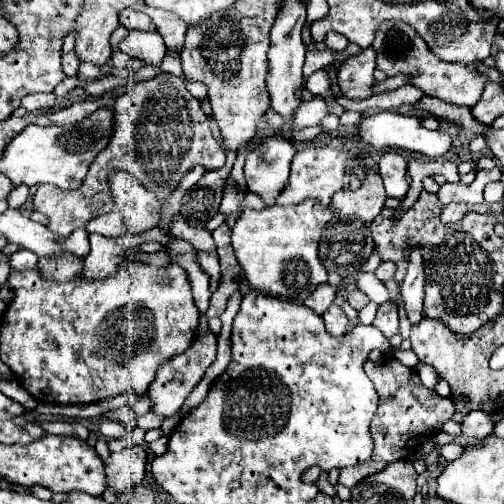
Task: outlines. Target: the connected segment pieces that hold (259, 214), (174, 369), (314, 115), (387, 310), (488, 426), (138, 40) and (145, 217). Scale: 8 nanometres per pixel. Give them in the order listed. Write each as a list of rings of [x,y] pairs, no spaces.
[[[311,199],[287,207],[273,205],[263,211],[245,209],[231,229],[231,245],[249,285],[261,293],[303,303],[319,285],[327,283],[327,271],[317,257],[317,245],[331,217],[329,207],[319,207]]]
[[[205,331],[195,337],[195,343],[183,355],[177,355],[175,359],[171,359],[163,367],[159,367],[157,377],[148,389],[148,395],[152,401],[151,411],[161,417],[175,415],[181,409],[187,395],[193,391],[193,387],[201,381],[207,367],[215,361],[215,355],[217,355],[217,339],[211,331]]]
[[[315,95],[311,101],[303,101],[299,105],[299,109],[295,111],[291,131],[301,131],[305,127],[317,125],[325,115],[329,115],[327,103],[325,103],[325,99],[321,95]]]
[[[383,303],[377,309],[373,327],[379,327],[387,337],[393,337],[399,333],[399,319],[397,319],[397,307],[393,303]]]
[[[471,411],[467,417],[463,417],[463,435],[469,437],[477,437],[477,439],[485,439],[487,435],[491,435],[493,431],[493,419],[489,413],[485,411]]]
[[[131,31],[125,41],[119,44],[119,49],[129,55],[131,59],[139,59],[147,65],[159,67],[165,57],[163,37],[159,33],[139,33]]]
[[[113,171],[109,175],[111,193],[117,209],[123,215],[125,227],[131,235],[141,235],[153,227],[159,227],[159,201],[137,179],[131,179],[127,171]]]

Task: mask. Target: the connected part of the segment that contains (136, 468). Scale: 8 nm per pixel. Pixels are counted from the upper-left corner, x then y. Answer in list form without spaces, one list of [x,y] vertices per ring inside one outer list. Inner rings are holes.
[[[131,445],[119,453],[111,453],[105,461],[107,487],[117,495],[127,495],[145,477],[147,451],[141,445]]]

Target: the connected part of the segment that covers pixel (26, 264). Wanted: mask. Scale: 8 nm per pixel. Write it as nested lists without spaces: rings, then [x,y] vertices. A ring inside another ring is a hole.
[[[19,249],[17,253],[11,255],[11,261],[9,261],[11,269],[13,271],[25,271],[25,269],[35,269],[37,265],[37,255],[27,251],[27,249]]]

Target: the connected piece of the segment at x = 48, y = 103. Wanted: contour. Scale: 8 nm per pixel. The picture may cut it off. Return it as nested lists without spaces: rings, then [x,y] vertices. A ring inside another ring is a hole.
[[[35,93],[27,95],[21,101],[21,107],[25,107],[29,113],[31,111],[49,111],[55,105],[55,95],[53,93]]]

